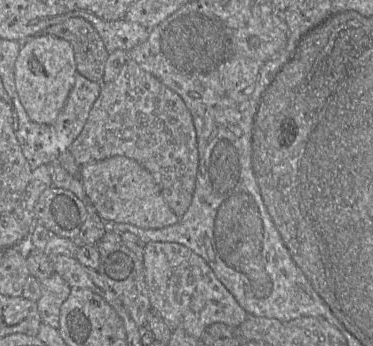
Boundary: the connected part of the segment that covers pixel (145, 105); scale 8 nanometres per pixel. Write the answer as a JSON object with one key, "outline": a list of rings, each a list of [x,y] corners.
{"outline":[[[128,59],[115,80],[102,83],[88,119],[69,149],[79,166],[113,156],[137,161],[152,174],[178,217],[185,214],[192,202],[199,156],[191,113],[178,94],[132,59]]]}

